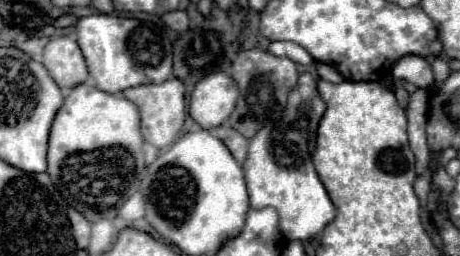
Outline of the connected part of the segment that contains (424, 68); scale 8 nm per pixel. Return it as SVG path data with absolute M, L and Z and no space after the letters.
M412 54L400 58L394 64L392 74L396 74L396 78L406 78L406 82L416 84L418 88L430 88L434 84L434 76L432 76L430 64L424 58L412 56Z

